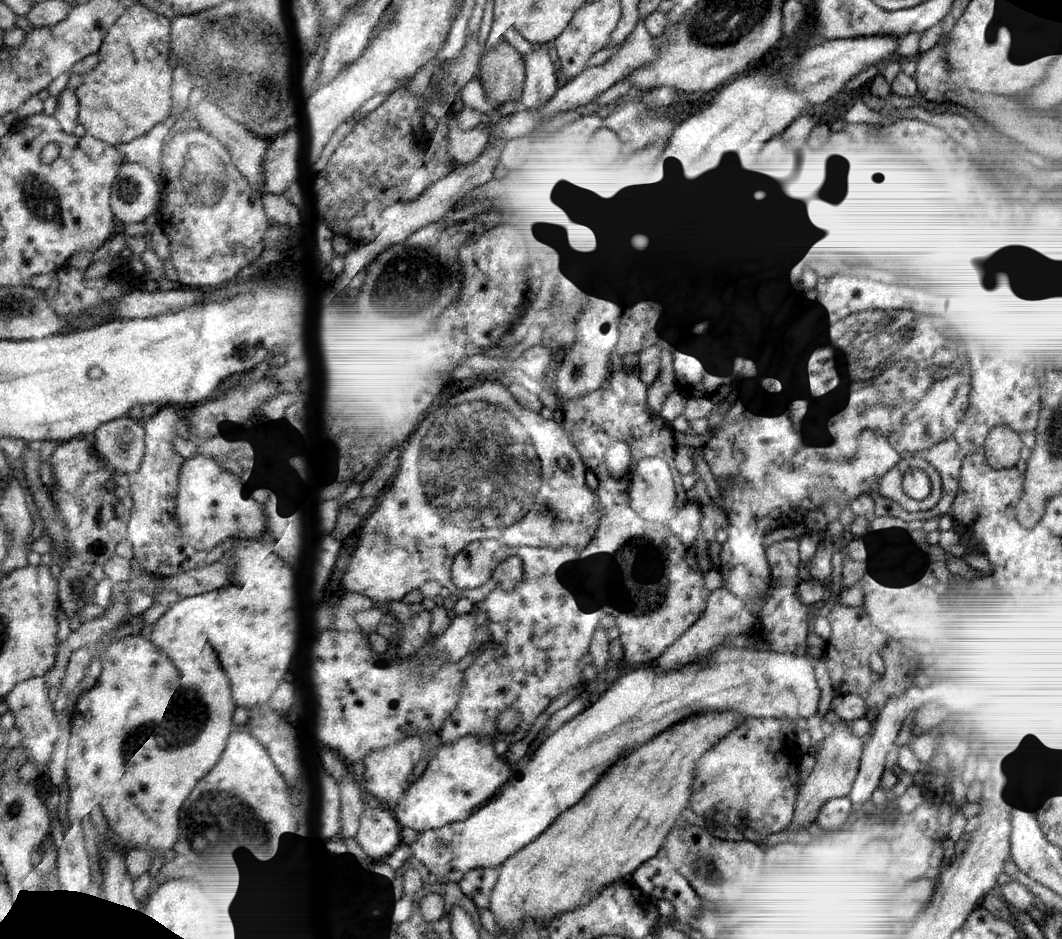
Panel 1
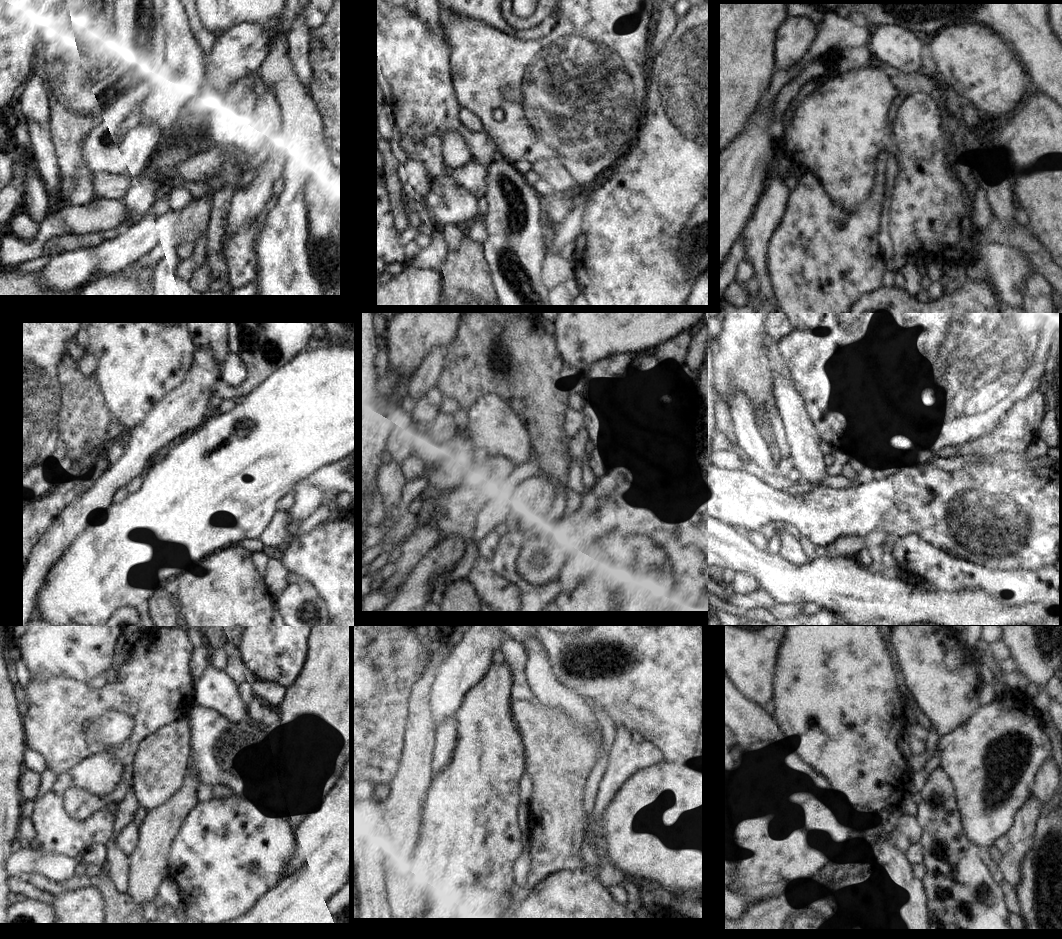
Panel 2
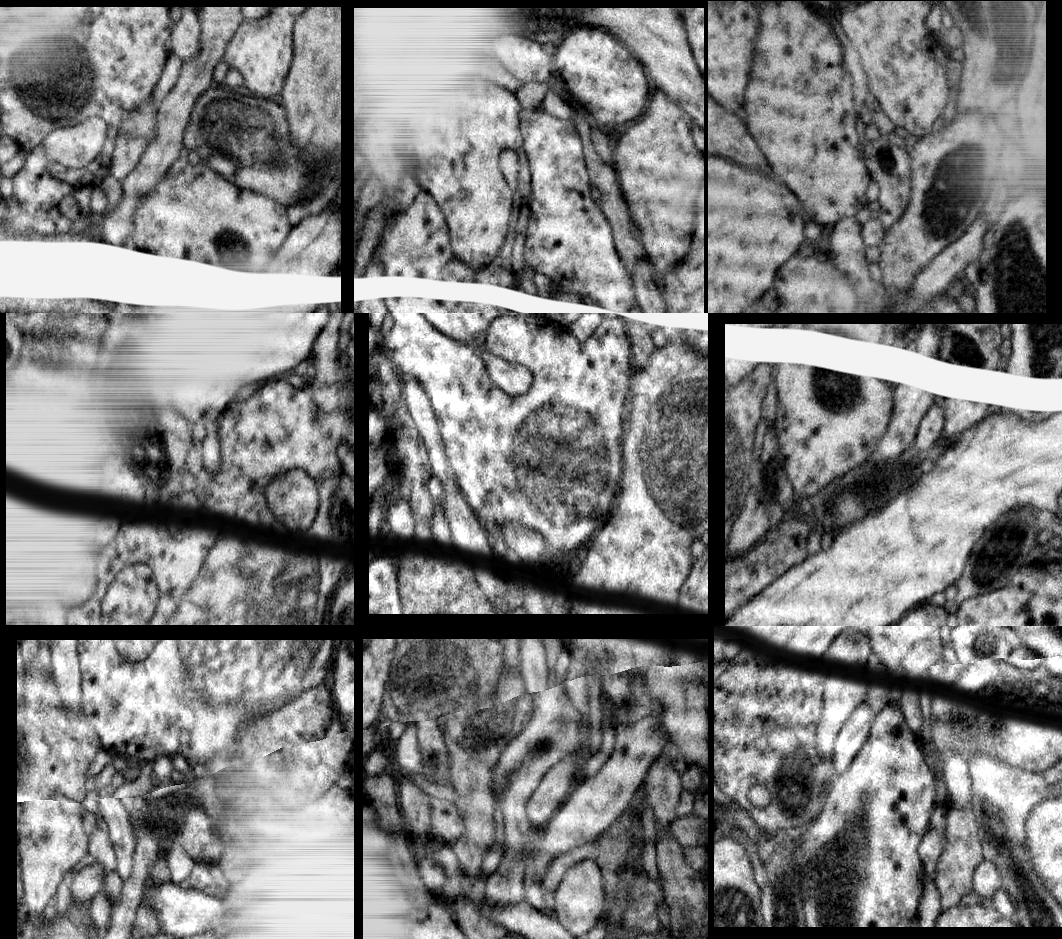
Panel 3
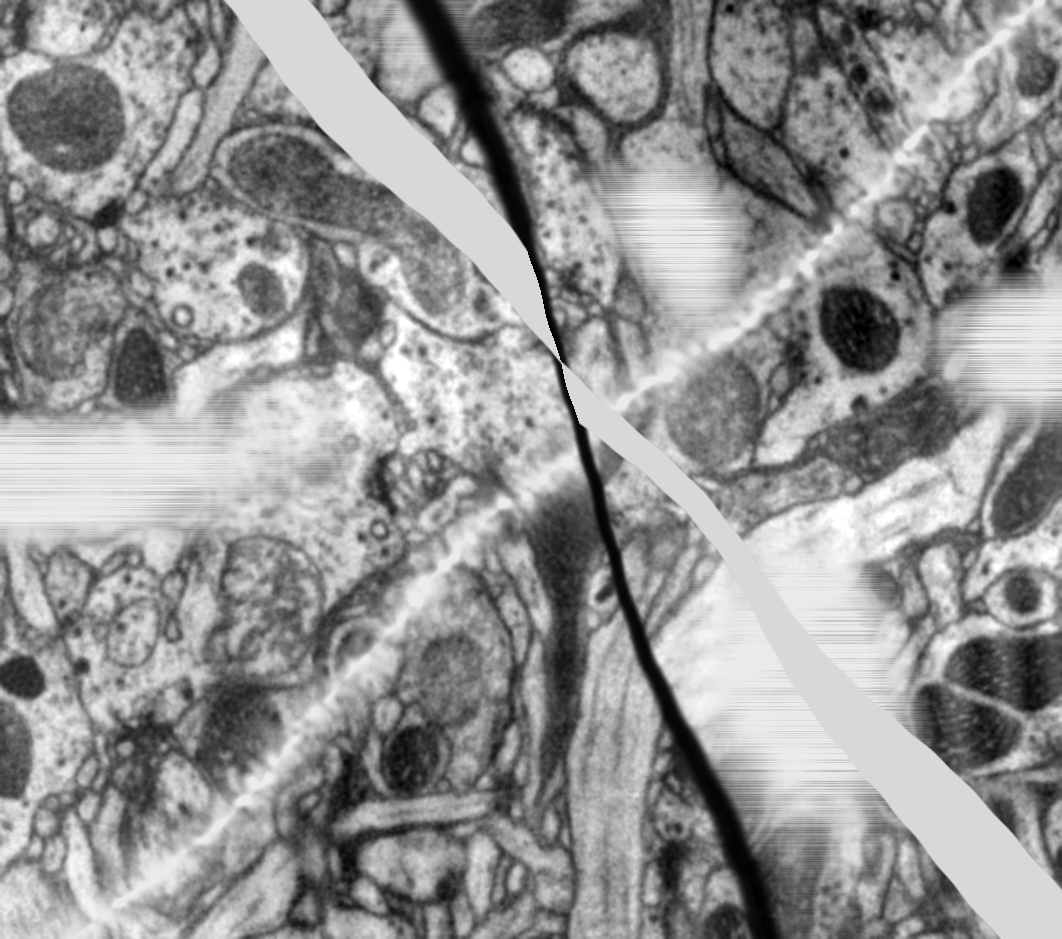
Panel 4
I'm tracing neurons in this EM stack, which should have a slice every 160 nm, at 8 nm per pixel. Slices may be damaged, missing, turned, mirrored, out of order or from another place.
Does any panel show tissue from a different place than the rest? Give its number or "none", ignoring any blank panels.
none

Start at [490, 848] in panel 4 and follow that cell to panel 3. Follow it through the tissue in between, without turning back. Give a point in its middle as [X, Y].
[553, 733]

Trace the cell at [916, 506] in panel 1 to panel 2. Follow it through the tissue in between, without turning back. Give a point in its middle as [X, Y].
[542, 562]

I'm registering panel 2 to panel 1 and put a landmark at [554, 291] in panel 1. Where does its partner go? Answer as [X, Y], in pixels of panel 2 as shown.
[562, 289]

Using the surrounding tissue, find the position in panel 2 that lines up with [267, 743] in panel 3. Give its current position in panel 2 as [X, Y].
[986, 430]

